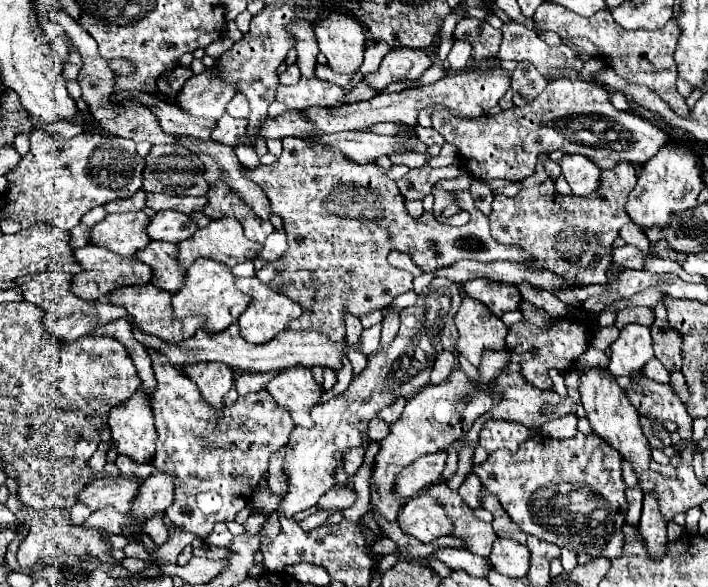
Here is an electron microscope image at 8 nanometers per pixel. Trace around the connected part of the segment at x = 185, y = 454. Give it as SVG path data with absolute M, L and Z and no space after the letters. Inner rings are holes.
M150 350L150 358L158 382L150 398L158 430L158 452L152 464L160 472L172 474L176 486L176 502L166 508L166 518L186 532L206 538L216 522L234 520L260 482L268 480L270 454L288 444L294 420L264 390L238 398L234 406L224 408L222 416L214 416L214 410L202 400L196 384L172 366L164 354ZM242 428L246 436L256 438L256 444L246 454L230 450L230 440L238 438Z

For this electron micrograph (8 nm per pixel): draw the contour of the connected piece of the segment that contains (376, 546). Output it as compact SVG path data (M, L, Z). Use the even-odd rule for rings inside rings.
M383 538L383 539L379 539L377 540L373 545L370 546L370 552L372 552L372 554L376 554L377 555L387 555L390 553L394 553L397 550L397 546L396 544L389 538Z

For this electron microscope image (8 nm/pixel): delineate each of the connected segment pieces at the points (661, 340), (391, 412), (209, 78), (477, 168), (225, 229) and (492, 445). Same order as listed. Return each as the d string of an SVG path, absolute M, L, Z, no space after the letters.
M660 302L656 304L656 320L650 326L650 332L652 332L656 358L666 366L668 372L678 372L682 368L682 356L680 356L682 338L676 330L670 328L666 318L666 308Z
M398 398L398 402L394 402L390 408L384 408L382 412L380 412L380 418L382 420L386 420L386 422L396 422L398 418L400 418L400 414L402 414L402 410L404 410L404 406L406 406L406 400L402 400L402 398Z
M212 70L192 76L176 94L176 104L192 116L218 120L236 94L234 84L212 76Z
M580 80L550 82L544 92L522 108L498 112L498 116L482 116L474 120L458 120L448 110L432 114L432 126L458 148L458 154L468 162L466 170L474 180L522 180L534 174L540 152L562 150L564 154L584 154L602 168L616 168L620 162L646 164L662 146L678 144L670 134L652 126L650 120L616 110L604 88Z
M234 218L212 220L206 228L200 228L190 240L180 246L180 268L190 268L196 258L212 258L230 268L244 260L254 260L262 250L262 244L254 244L244 236L244 230Z
M488 420L480 432L480 446L484 446L488 452L498 448L518 448L528 436L530 430L522 428L522 424Z

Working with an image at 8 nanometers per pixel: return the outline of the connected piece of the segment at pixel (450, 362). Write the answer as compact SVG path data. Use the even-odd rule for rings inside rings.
M442 352L440 356L436 356L434 368L432 368L432 384L440 384L448 378L448 374L454 370L456 366L456 356L452 352Z

